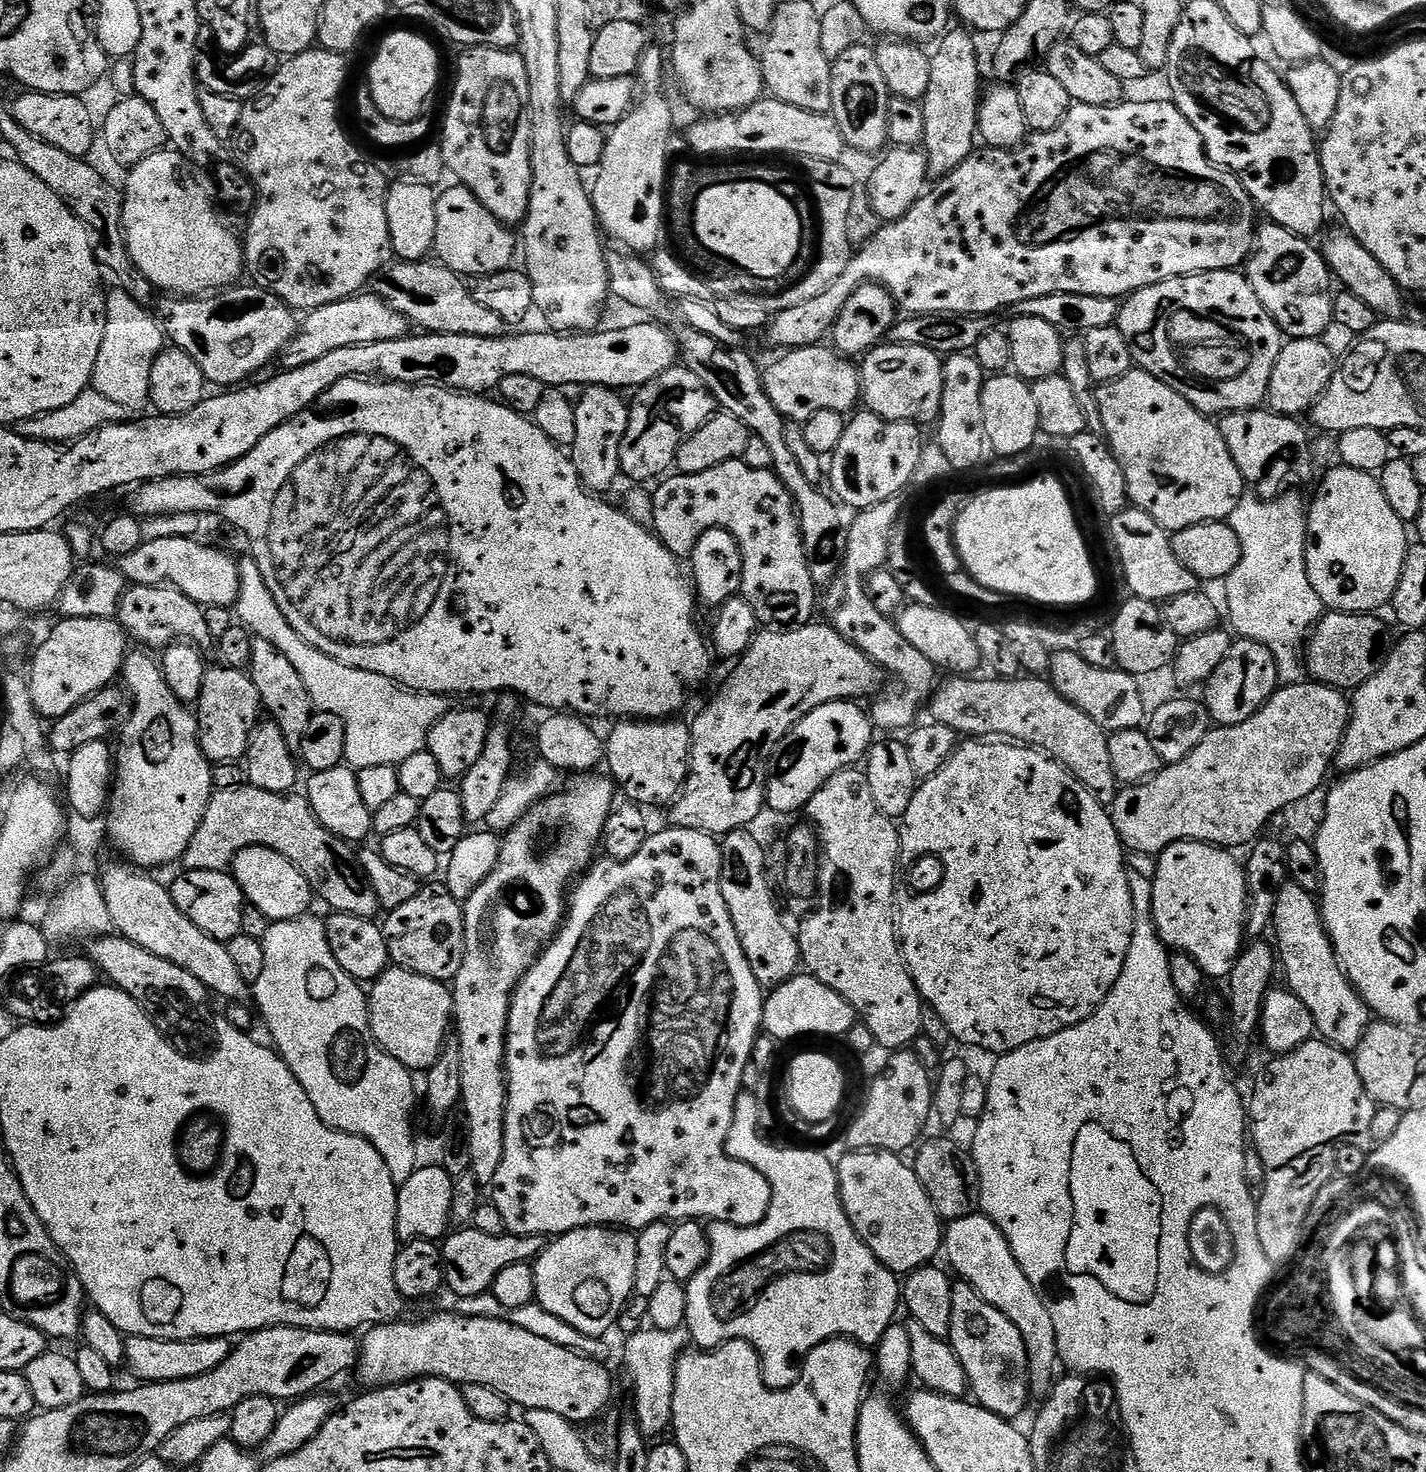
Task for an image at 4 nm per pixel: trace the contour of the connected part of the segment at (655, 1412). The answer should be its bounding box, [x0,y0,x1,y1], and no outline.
[624,1326,690,1438]

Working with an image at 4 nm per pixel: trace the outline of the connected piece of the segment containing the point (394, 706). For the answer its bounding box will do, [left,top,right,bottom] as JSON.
[234,554,450,770]

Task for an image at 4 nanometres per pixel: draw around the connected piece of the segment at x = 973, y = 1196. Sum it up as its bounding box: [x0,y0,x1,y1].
[914,1134,980,1222]

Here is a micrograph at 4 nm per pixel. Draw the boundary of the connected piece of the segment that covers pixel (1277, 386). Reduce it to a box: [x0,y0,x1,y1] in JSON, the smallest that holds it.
[1267,339,1338,418]

